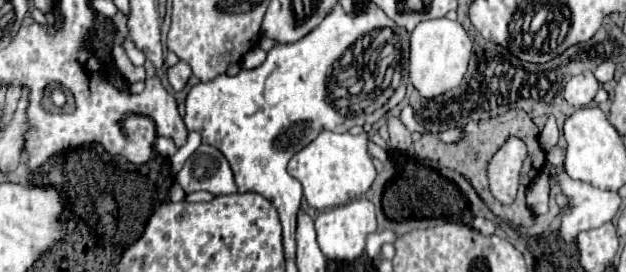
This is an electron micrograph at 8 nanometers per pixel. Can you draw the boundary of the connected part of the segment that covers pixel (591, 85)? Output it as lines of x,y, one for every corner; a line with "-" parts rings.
593,72
577,74
565,84
565,100
577,108
587,106
593,102
597,88
599,88
599,82
593,76

